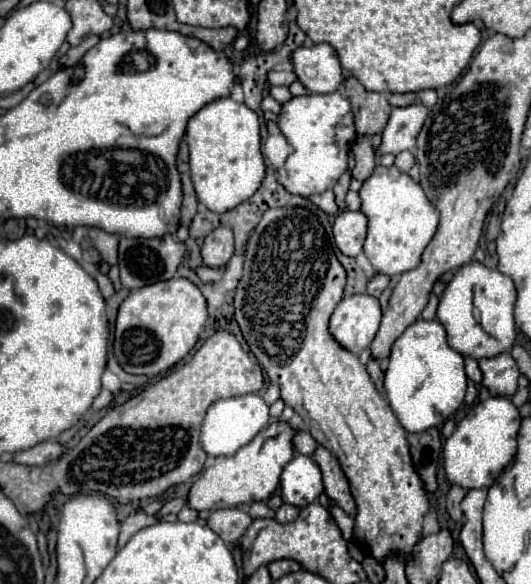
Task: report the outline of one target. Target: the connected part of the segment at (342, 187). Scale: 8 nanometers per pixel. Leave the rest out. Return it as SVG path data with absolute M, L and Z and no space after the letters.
M343 173L341 175L341 179L337 181L337 185L335 185L335 201L337 201L337 205L339 205L339 211L343 211L345 209L345 193L349 191L349 181L351 181L351 175L349 173Z

